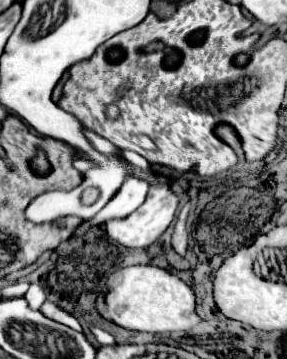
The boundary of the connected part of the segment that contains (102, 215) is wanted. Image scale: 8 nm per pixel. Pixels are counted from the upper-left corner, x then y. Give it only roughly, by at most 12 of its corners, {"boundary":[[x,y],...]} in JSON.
{"boundary":[[126,179],[122,189],[92,219],[82,221],[72,237],[124,219],[144,203],[148,183]]}

